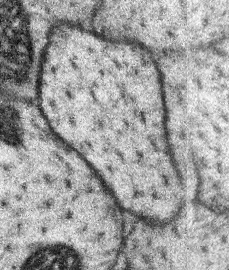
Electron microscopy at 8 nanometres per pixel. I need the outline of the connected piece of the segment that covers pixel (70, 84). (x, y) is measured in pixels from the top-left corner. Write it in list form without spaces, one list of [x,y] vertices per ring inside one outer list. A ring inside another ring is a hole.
[[[71,25],[55,27],[41,67],[39,107],[47,117],[51,129],[67,145],[79,151],[83,159],[87,159],[87,163],[95,169],[105,187],[115,193],[113,197],[117,199],[119,207],[131,209],[135,217],[147,217],[157,223],[167,223],[175,217],[181,205],[193,205],[197,201],[201,179],[195,159],[175,157],[171,147],[167,145],[159,71],[151,59],[151,53],[141,45],[111,43]]]

